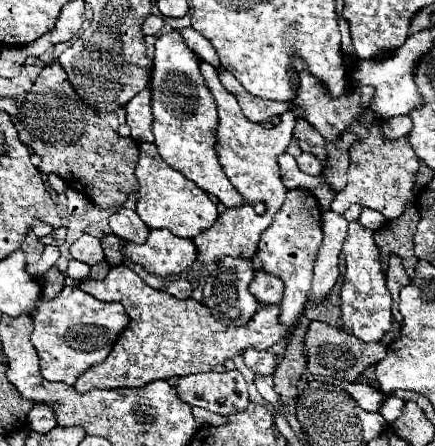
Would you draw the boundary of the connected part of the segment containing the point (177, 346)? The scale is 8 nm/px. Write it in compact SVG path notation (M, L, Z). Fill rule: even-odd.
M125 265L113 267L103 281L83 281L81 289L99 301L119 301L129 315L129 325L113 345L109 357L101 365L87 369L75 381L73 387L79 393L113 387L143 387L155 379L213 371L225 359L233 359L247 347L269 349L285 337L281 321L277 321L279 305L261 305L245 327L227 327L213 319L211 311L195 299L179 301L171 295L163 299L163 293L145 285L143 279Z

